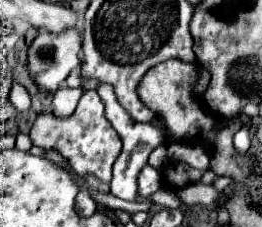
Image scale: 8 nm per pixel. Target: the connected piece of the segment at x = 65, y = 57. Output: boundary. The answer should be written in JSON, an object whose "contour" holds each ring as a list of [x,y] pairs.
{"contour":[[[63,31],[61,35],[39,33],[27,49],[27,67],[39,89],[55,93],[69,73],[81,65],[79,31]]]}

